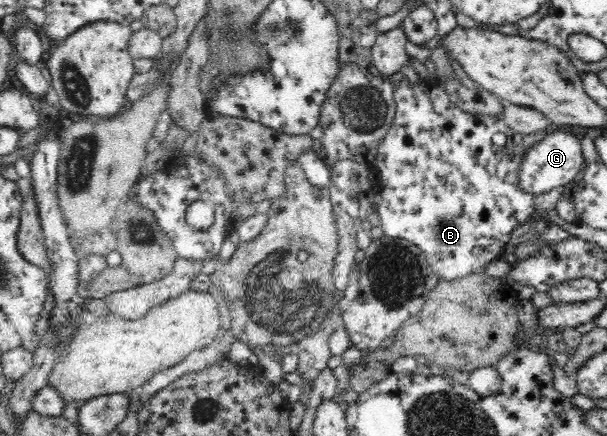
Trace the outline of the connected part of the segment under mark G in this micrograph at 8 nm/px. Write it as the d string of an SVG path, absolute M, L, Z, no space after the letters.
M550 129L538 143L525 147L518 165L518 188L529 194L543 194L552 191L558 185L577 181L579 173L583 170L584 157L578 137L561 131L552 133Z

